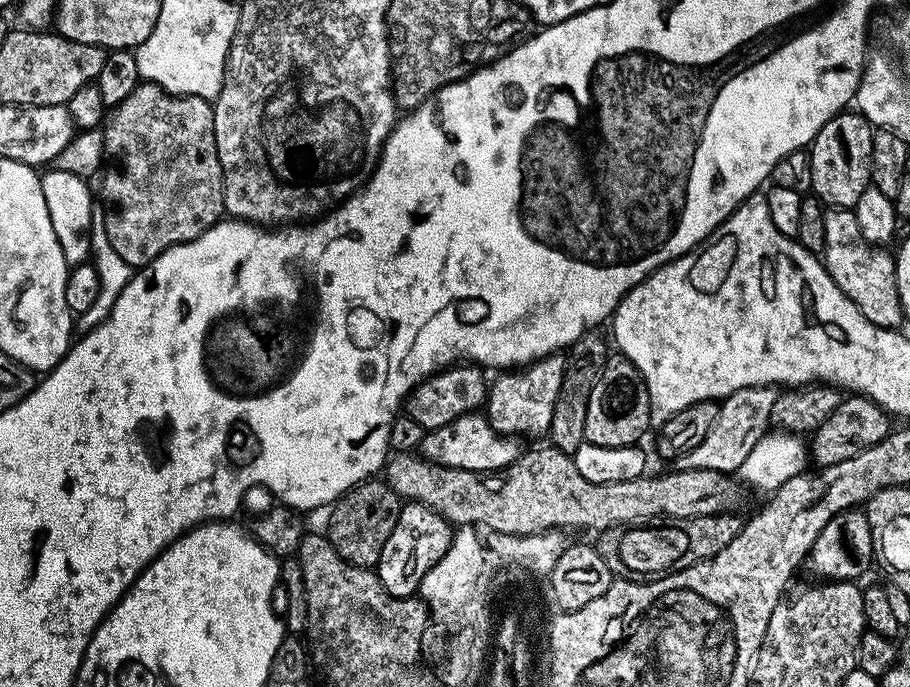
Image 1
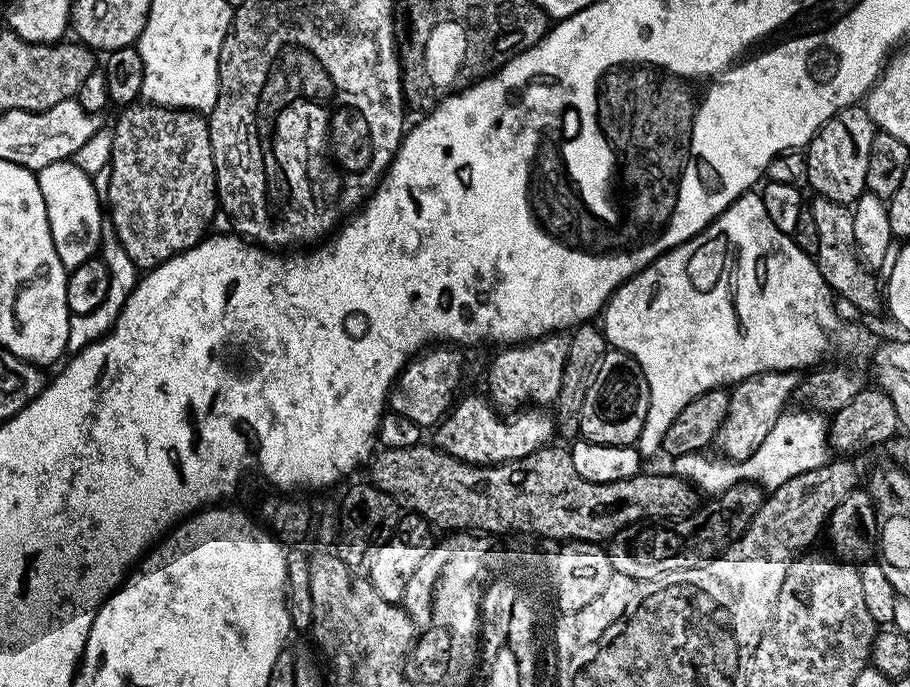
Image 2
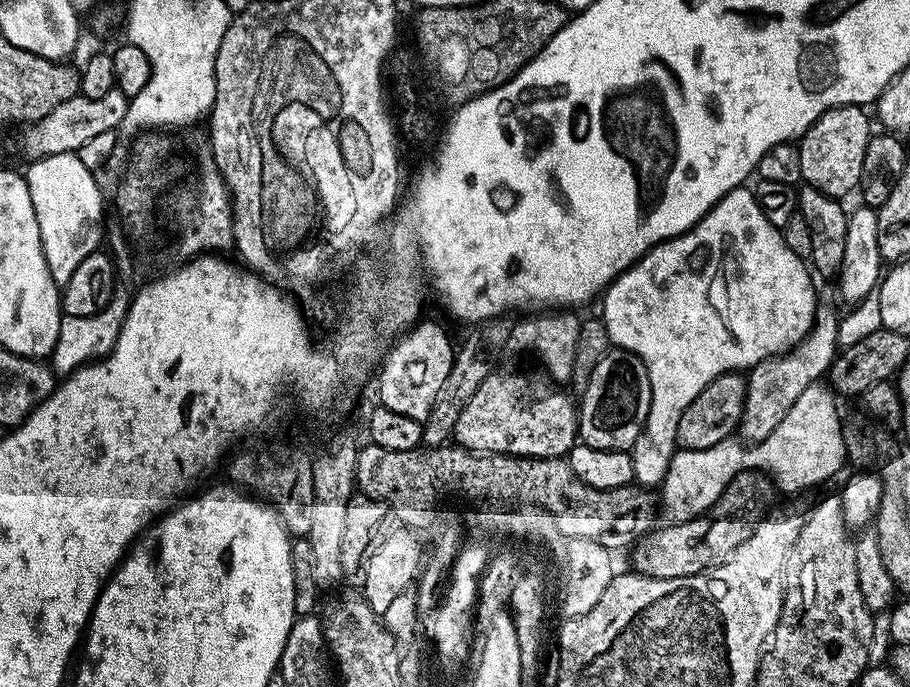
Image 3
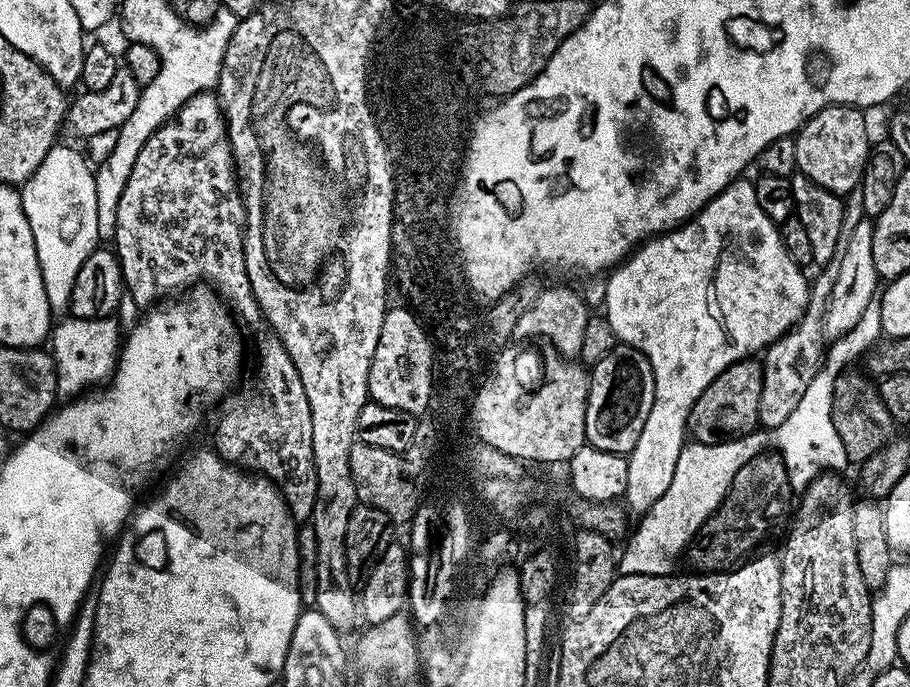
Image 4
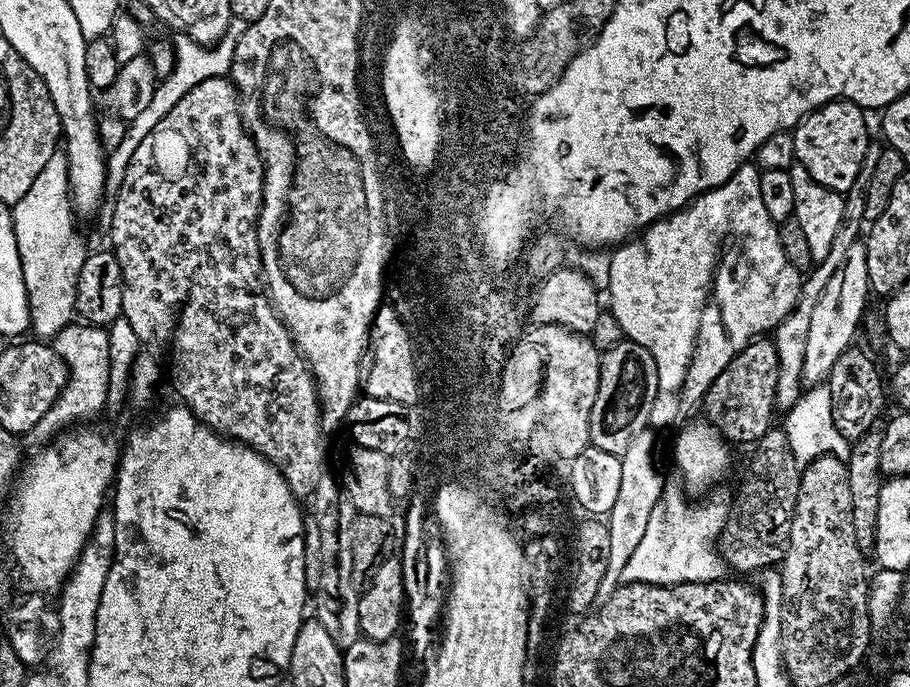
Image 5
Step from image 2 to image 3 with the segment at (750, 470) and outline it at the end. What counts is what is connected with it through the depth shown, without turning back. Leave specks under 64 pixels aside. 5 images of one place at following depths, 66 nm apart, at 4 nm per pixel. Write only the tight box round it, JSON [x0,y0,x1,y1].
[660,382,847,524]

